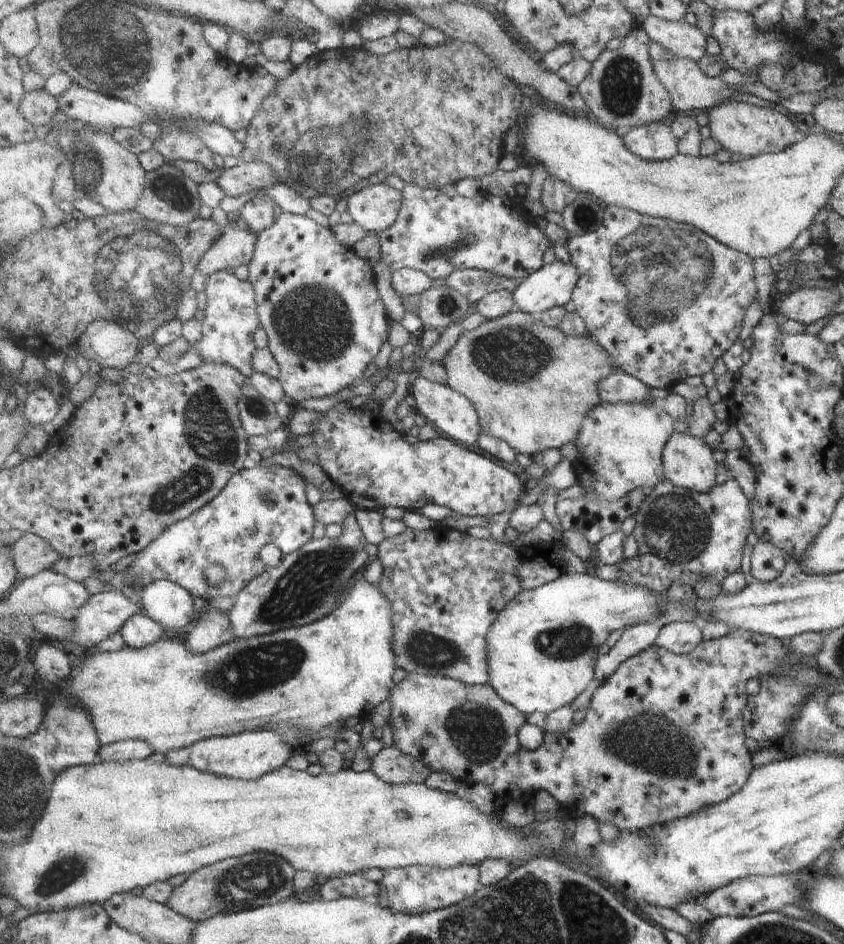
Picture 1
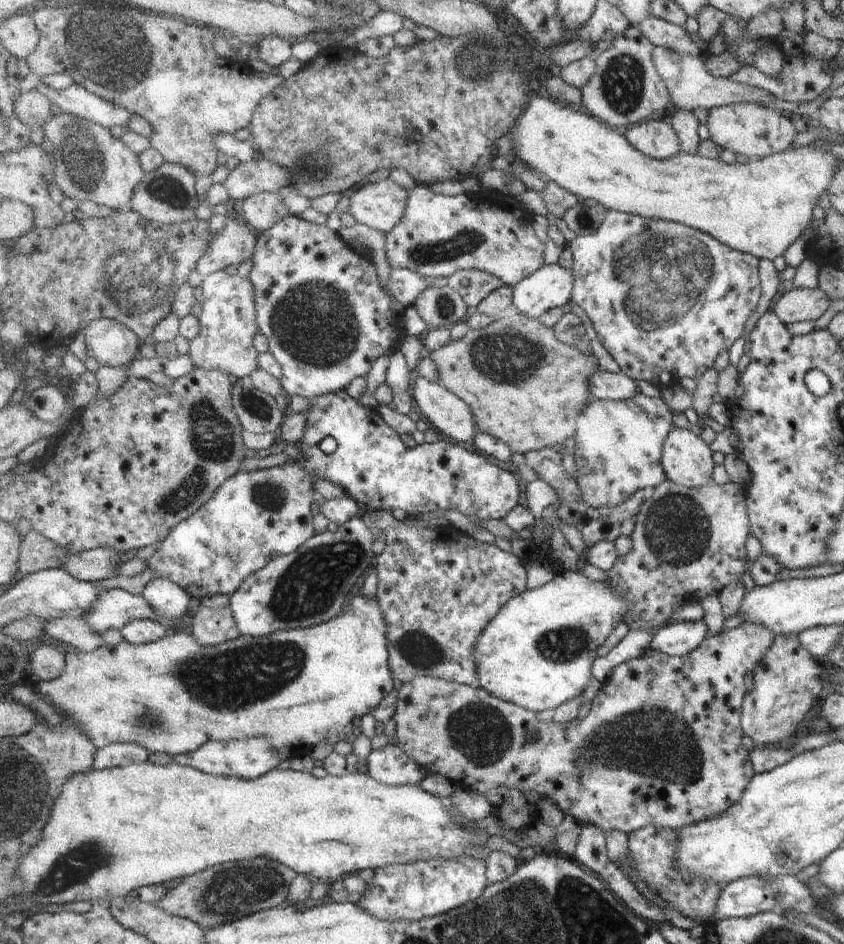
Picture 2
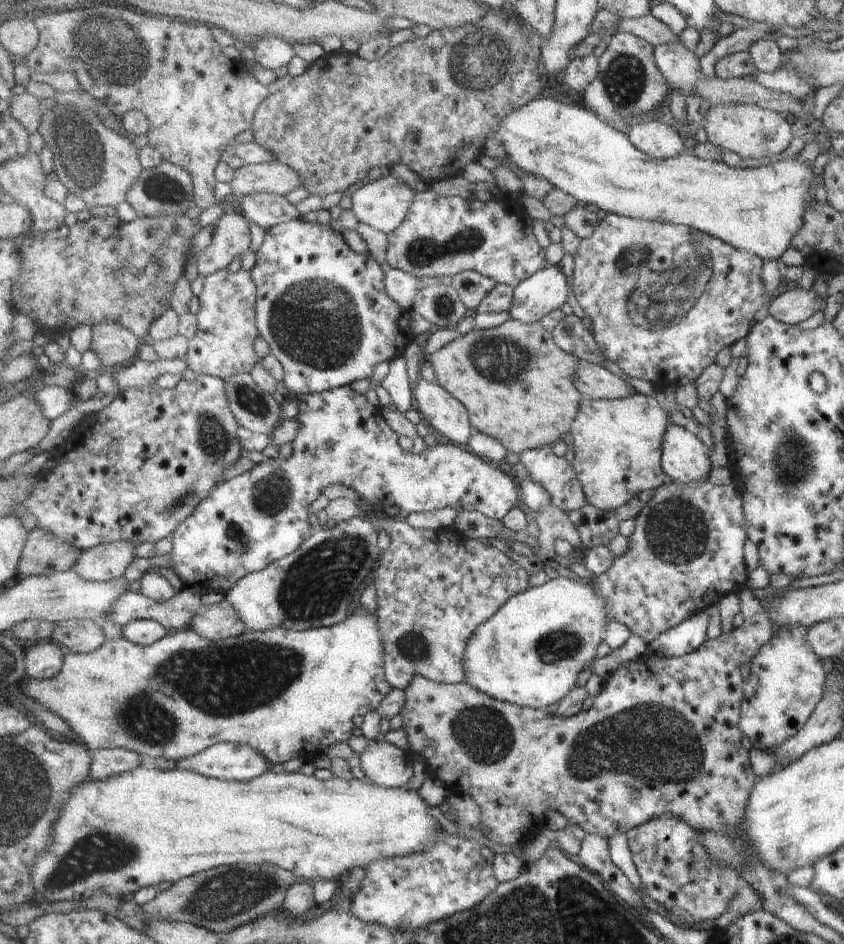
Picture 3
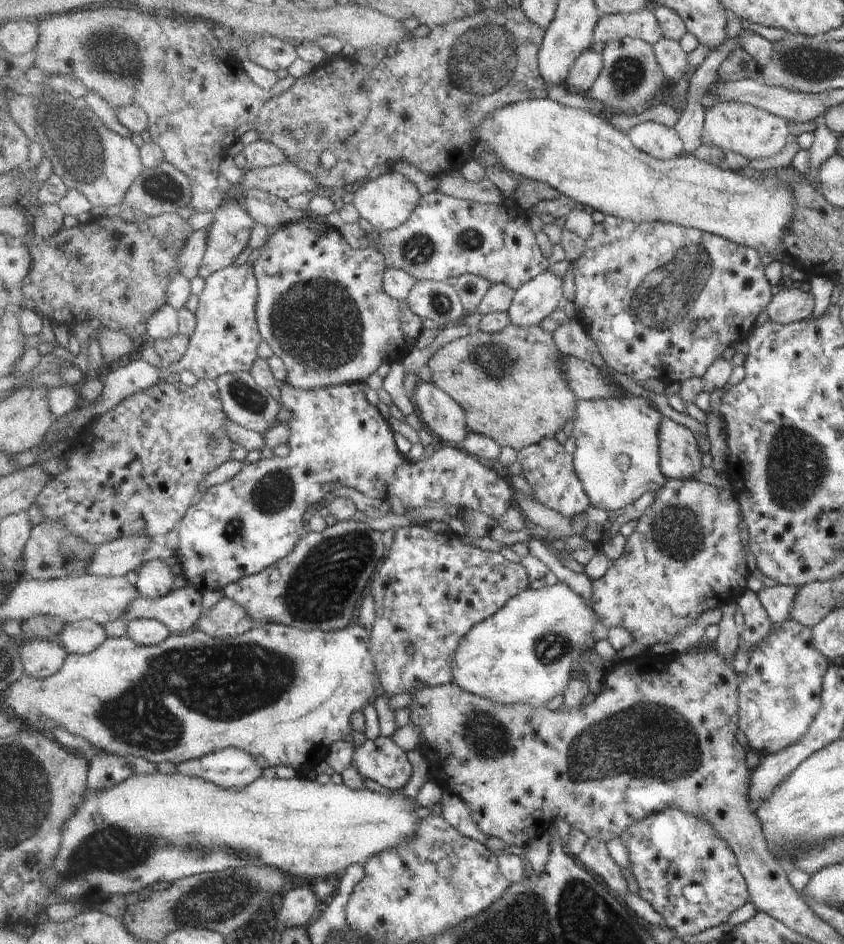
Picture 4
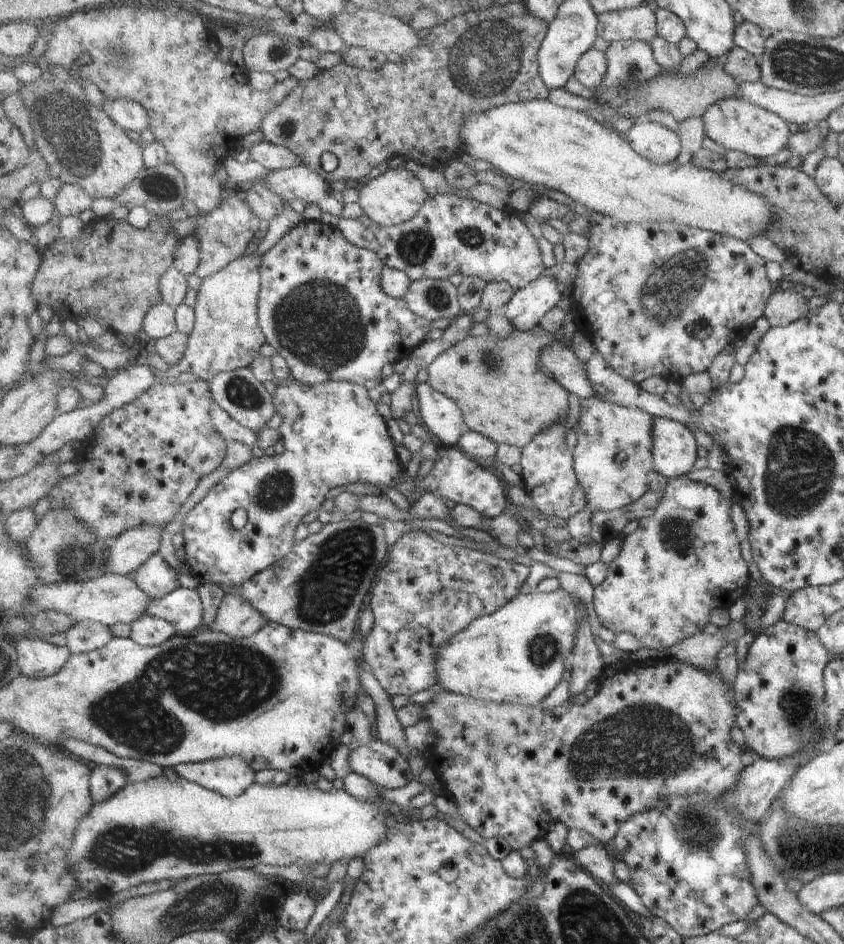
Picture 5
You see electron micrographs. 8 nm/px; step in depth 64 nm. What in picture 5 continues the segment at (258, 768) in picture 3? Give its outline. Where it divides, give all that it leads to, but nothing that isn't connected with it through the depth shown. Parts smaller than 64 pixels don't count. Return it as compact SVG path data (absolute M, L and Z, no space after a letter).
M225 757L200 763L183 763L174 767L180 777L189 778L225 797L240 797L256 782L256 774L245 759Z

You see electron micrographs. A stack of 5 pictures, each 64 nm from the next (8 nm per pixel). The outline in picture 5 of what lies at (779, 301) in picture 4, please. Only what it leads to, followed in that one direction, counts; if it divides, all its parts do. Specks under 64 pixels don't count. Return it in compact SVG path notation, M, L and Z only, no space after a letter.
M793 290L776 291L767 299L762 316L773 327L782 327L796 321L807 312L806 300Z

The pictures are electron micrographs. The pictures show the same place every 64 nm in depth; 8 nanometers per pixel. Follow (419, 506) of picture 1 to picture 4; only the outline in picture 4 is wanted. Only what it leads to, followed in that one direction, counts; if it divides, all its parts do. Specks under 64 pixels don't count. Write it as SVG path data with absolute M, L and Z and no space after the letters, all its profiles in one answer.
M280 384L280 406L287 408L290 412L290 419L287 424L290 428L290 437L288 440L288 446L290 453L286 457L277 457L276 455L270 459L259 459L252 463L244 463L242 469L225 483L212 486L203 496L198 497L193 506L185 513L185 516L180 520L177 527L178 536L180 538L180 544L177 548L177 557L182 566L184 577L187 578L187 582L197 590L203 592L205 589L217 589L223 591L223 588L233 583L239 582L248 576L263 572L279 562L282 558L288 557L293 552L293 549L299 544L301 537L304 537L303 526L301 522L305 520L305 514L311 506L321 503L324 500L328 500L332 491L337 489L339 485L343 487L353 487L358 491L363 491L367 496L383 499L388 502L390 496L396 496L400 502L408 510L410 508L419 508L419 506L429 505L429 501L438 502L440 504L449 506L456 506L460 510L471 510L477 512L483 512L491 518L498 519L504 516L505 513L511 509L511 502L513 498L513 490L511 490L511 484L509 480L501 478L497 472L493 474L491 468L487 468L485 464L477 462L477 456L463 452L463 448L436 448L435 453L431 456L430 460L421 458L416 464L411 464L403 455L397 451L397 444L395 444L395 436L393 436L394 430L390 425L389 420L385 420L381 416L381 412L377 410L376 406L373 406L367 398L365 398L365 391L359 384L340 384L335 386L323 387L315 390L301 390L297 387L291 386L291 384Z

